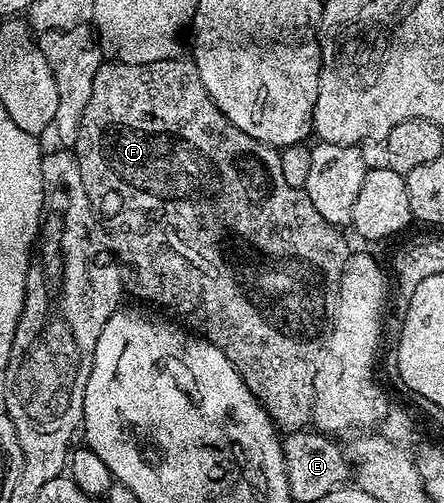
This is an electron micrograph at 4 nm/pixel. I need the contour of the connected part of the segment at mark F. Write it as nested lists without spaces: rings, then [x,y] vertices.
[[[174,58],[164,60],[163,62],[151,62],[150,64],[119,64],[116,62],[102,62],[99,70],[95,74],[95,82],[91,82],[91,99],[87,102],[87,110],[83,110],[83,118],[79,122],[79,130],[77,131],[77,140],[71,145],[71,151],[77,157],[77,165],[81,171],[83,178],[83,186],[87,190],[89,200],[93,207],[96,208],[98,216],[101,217],[106,232],[110,237],[121,239],[123,247],[129,251],[129,260],[138,268],[137,276],[141,279],[141,284],[145,287],[145,296],[153,304],[162,304],[169,313],[178,321],[184,322],[196,335],[210,340],[219,350],[223,350],[223,354],[237,368],[237,373],[243,378],[243,382],[251,390],[251,394],[256,398],[263,407],[265,412],[273,419],[278,429],[284,430],[286,433],[297,432],[304,429],[313,418],[313,395],[315,394],[315,370],[317,369],[317,359],[321,357],[321,349],[323,347],[323,337],[326,335],[327,329],[333,318],[333,311],[337,305],[337,295],[339,294],[339,286],[341,285],[341,274],[345,269],[345,262],[351,255],[351,247],[345,241],[345,232],[340,228],[336,228],[331,222],[327,222],[327,218],[322,218],[319,210],[315,210],[315,206],[311,206],[311,198],[307,198],[305,191],[299,188],[287,186],[283,174],[279,167],[279,151],[270,144],[259,142],[255,138],[251,138],[251,134],[243,134],[243,130],[239,130],[239,126],[235,126],[223,114],[223,110],[219,110],[219,106],[215,106],[215,102],[211,98],[211,94],[207,94],[207,86],[203,86],[203,78],[199,78],[199,70],[193,65],[192,59]]]

